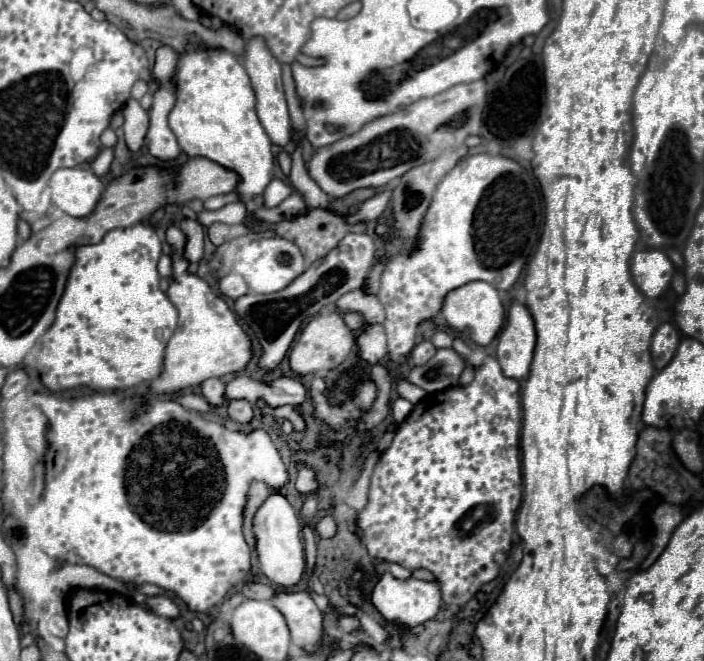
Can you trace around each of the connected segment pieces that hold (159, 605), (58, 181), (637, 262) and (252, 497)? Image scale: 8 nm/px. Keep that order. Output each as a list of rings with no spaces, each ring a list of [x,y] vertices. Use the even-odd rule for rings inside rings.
[[[150,596],[150,598],[146,598],[144,608],[146,608],[146,610],[152,610],[154,614],[166,616],[166,618],[176,618],[176,616],[180,616],[178,606],[176,606],[170,598],[166,598],[166,596]]]
[[[60,168],[50,180],[52,202],[76,218],[88,216],[94,210],[102,190],[102,180],[88,168]]]
[[[660,250],[634,252],[630,272],[632,272],[636,286],[648,298],[658,298],[674,276],[672,262]]]
[[[252,482],[250,490],[248,490],[248,502],[244,506],[244,536],[246,542],[254,546],[254,534],[252,534],[252,518],[254,512],[258,510],[258,506],[266,500],[266,484],[264,482]]]

